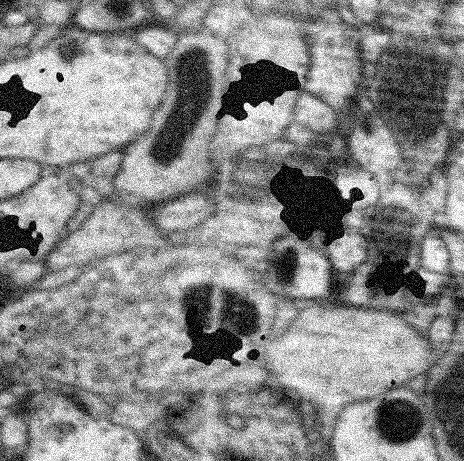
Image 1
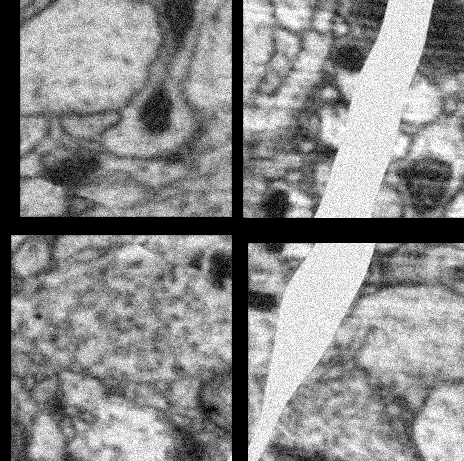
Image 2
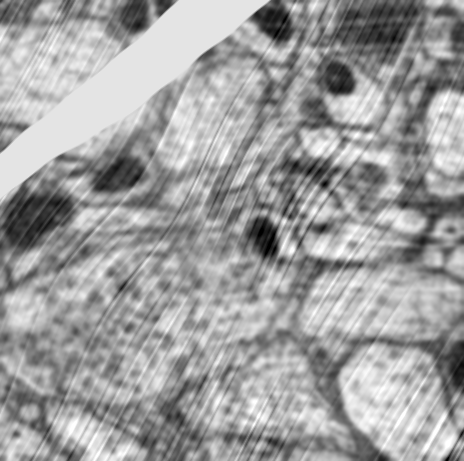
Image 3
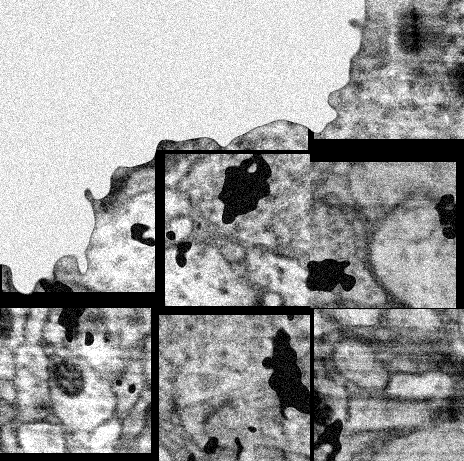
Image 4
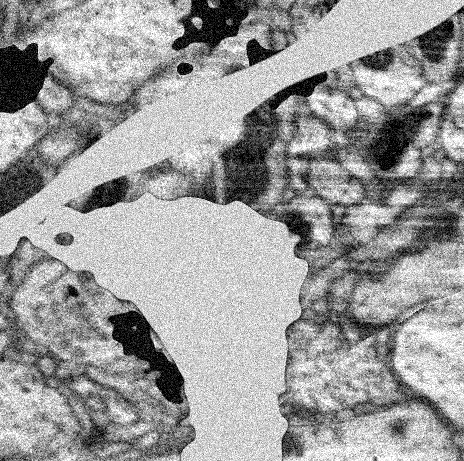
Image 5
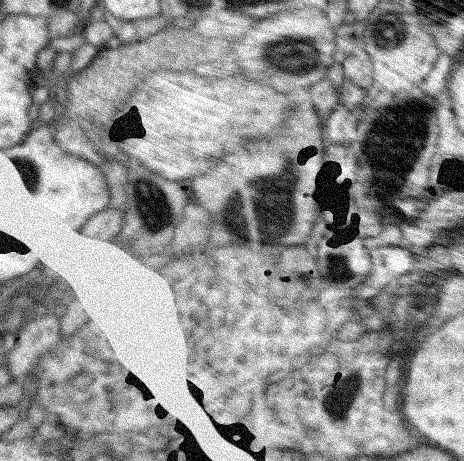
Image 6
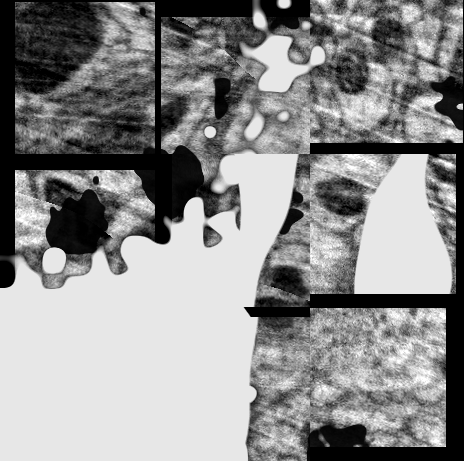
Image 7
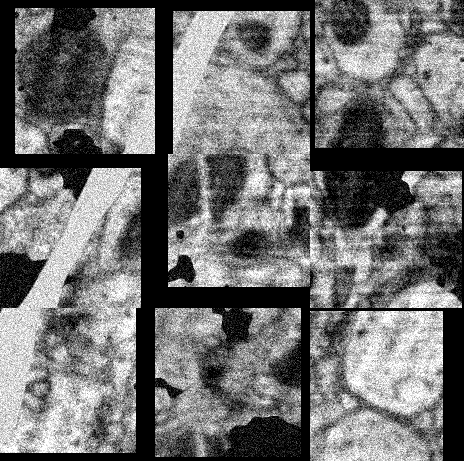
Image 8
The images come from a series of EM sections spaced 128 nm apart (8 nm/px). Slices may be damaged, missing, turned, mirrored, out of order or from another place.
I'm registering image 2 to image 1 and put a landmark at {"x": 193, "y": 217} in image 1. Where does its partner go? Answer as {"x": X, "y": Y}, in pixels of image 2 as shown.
{"x": 201, "y": 169}

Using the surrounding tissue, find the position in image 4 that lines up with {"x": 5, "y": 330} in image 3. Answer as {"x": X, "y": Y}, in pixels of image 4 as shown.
{"x": 211, "y": 183}

